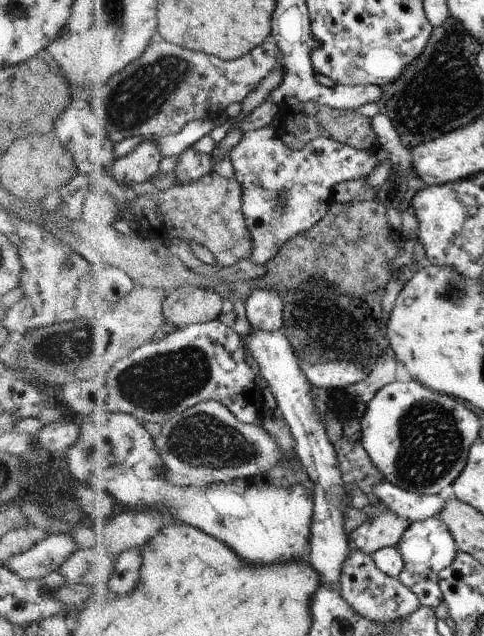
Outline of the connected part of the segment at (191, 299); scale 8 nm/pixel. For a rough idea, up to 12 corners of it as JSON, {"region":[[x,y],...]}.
{"region":[[184,286],[163,314],[185,328],[217,320],[228,307],[216,291]]}

